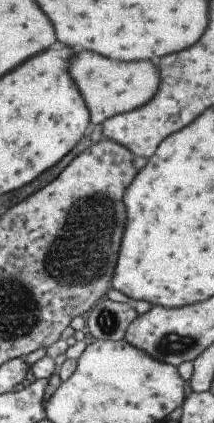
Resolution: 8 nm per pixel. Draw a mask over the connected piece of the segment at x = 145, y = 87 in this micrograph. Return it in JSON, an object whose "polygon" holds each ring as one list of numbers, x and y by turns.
{"polygon":[[78,53,74,55,74,61,68,65,68,75,78,87,80,95,90,111,90,123,95,125,108,120,109,117,132,111,142,107,150,101,158,87,158,73,150,61,134,61,134,63,122,63,122,61,110,61,94,53]]}

